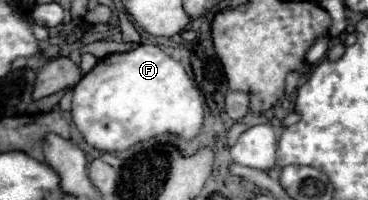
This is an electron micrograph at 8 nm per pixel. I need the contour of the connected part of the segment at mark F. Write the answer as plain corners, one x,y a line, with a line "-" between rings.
139,44
121,54
109,54
73,88
73,122
85,142
101,152
121,152
155,134
175,134
193,140
203,124
203,94
185,68
159,46

